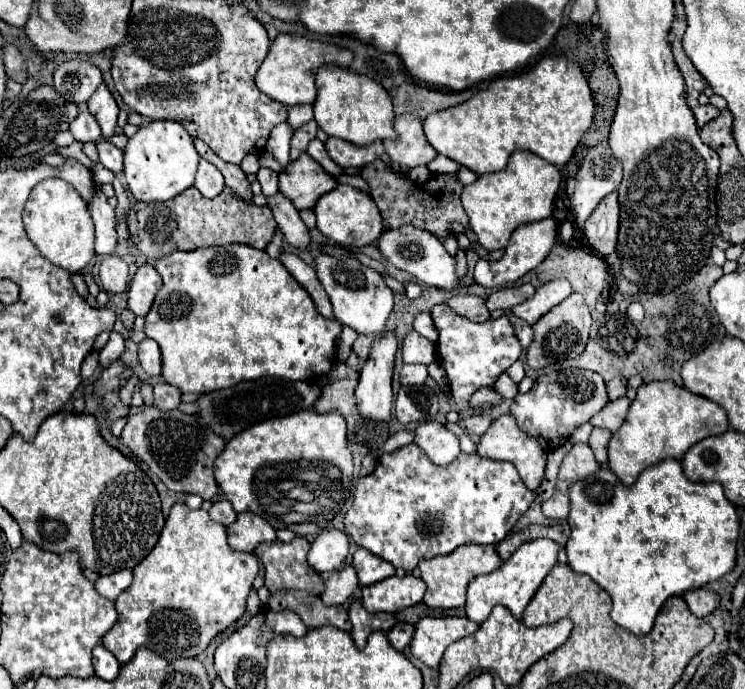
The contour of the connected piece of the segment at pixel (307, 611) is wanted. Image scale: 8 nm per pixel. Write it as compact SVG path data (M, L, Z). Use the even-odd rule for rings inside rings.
M283 592L273 594L267 602L267 608L271 610L293 610L301 616L307 628L319 628L325 624L331 624L341 630L351 630L351 622L347 616L345 606L325 606L319 596L311 596L307 592Z

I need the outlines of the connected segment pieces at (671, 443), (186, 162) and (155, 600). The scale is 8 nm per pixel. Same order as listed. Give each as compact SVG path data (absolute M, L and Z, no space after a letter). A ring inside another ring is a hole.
M671 380L649 382L637 390L637 398L631 402L625 424L609 442L609 468L623 484L633 484L647 466L665 458L681 460L695 442L727 430L729 420L719 404L705 396L687 392L685 386L677 386Z
M157 120L139 128L125 148L125 178L131 194L139 202L165 202L185 192L195 182L199 154L193 138L175 120Z
M175 504L169 512L159 542L155 544L151 554L139 566L135 566L131 586L117 596L117 622L103 636L103 646L113 652L113 656L121 664L127 664L139 648L149 648L167 660L195 658L219 632L241 618L241 614L245 612L247 594L257 572L257 556L231 550L227 544L225 528L215 524L209 518L207 510L191 510L185 504Z

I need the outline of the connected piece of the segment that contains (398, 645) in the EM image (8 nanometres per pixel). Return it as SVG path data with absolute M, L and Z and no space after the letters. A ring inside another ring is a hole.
M397 622L389 632L387 632L387 638L389 642L393 644L395 650L405 650L413 638L413 630L415 626L411 624L405 624L405 622Z

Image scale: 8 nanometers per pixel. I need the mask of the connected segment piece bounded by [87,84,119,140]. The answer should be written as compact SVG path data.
M99 86L99 90L89 98L87 106L91 104L89 112L91 116L95 116L95 120L99 122L101 126L101 132L103 132L103 138L109 140L113 134L115 134L115 128L117 128L117 114L119 114L119 108L111 96L111 92L107 90L107 86Z

